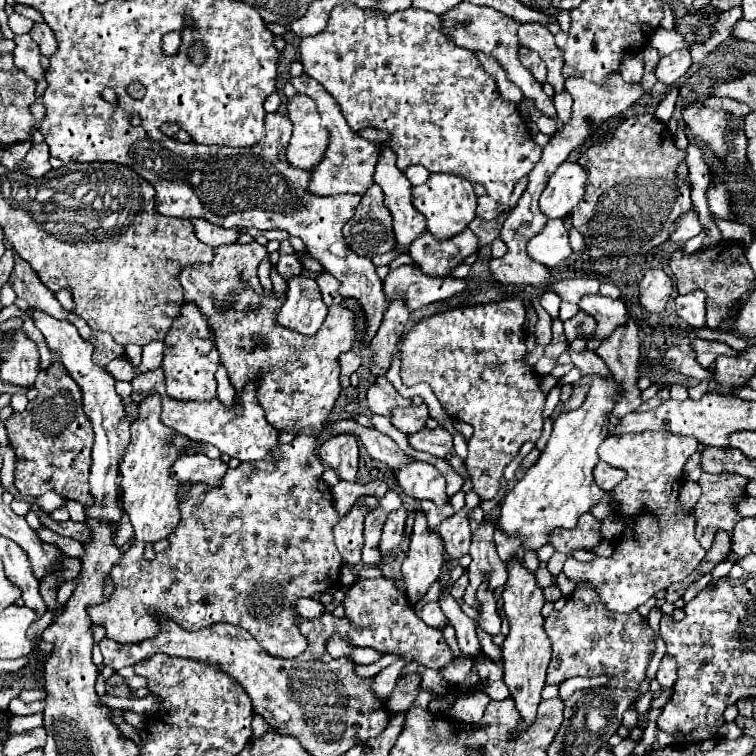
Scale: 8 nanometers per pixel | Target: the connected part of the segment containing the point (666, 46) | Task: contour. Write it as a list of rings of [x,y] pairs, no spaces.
[[[659,27],[659,29],[653,33],[649,45],[651,45],[653,49],[657,49],[659,55],[669,55],[671,51],[685,49],[685,47],[687,47],[685,39],[683,39],[677,31],[665,31],[663,27]]]

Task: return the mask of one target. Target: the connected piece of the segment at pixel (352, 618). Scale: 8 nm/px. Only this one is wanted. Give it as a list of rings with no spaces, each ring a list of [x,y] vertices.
[[[359,579],[345,589],[343,599],[345,617],[351,623],[347,637],[355,647],[371,647],[381,655],[395,653],[403,661],[415,661],[429,669],[445,667],[453,655],[447,647],[441,631],[427,627],[411,607],[407,607],[407,599],[403,599],[403,591],[399,591],[391,579]]]

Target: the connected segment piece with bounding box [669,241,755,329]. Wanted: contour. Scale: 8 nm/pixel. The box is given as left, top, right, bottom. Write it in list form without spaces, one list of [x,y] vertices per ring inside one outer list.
[[[721,241],[705,253],[683,255],[681,251],[675,251],[669,259],[669,267],[675,277],[675,287],[681,295],[695,289],[707,293],[707,325],[711,329],[717,329],[719,323],[729,319],[733,307],[737,307],[739,299],[743,299],[743,295],[747,295],[755,283],[753,269],[745,259],[745,245],[733,241]]]

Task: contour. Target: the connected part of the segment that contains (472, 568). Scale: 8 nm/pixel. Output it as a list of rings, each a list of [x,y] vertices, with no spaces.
[[[489,517],[489,519],[481,521],[479,529],[471,537],[469,555],[473,561],[467,567],[469,587],[465,589],[465,595],[463,595],[465,603],[471,607],[477,607],[475,591],[479,587],[479,581],[483,581],[483,571],[491,571],[491,589],[497,589],[499,585],[503,585],[507,581],[507,569],[497,555],[493,531],[495,531],[495,519]]]

